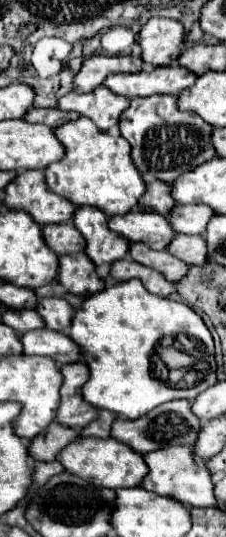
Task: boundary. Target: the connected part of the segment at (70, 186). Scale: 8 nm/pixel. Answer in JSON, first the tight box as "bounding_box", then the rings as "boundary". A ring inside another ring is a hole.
{"bounding_box":[46,117,146,217],"boundary":[[[78,117],[76,121],[58,127],[56,135],[66,145],[66,155],[46,167],[46,183],[50,191],[66,197],[76,207],[98,207],[108,217],[128,213],[138,205],[138,199],[146,191],[146,183],[130,157],[130,143],[126,143],[122,135],[98,131],[88,117]]]}

